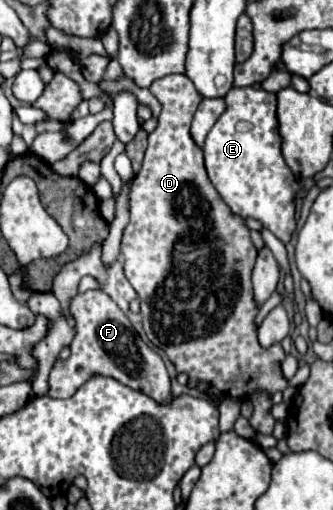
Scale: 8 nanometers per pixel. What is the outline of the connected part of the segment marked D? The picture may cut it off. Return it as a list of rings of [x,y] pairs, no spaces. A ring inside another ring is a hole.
[[[182,73],[156,79],[150,91],[160,101],[162,113],[158,117],[158,127],[148,135],[144,163],[130,191],[130,223],[124,229],[120,249],[124,273],[142,305],[144,331],[148,339],[168,355],[178,373],[190,375],[190,385],[206,381],[226,397],[242,399],[250,397],[254,389],[266,389],[268,393],[282,391],[288,385],[280,371],[284,351],[280,345],[272,345],[270,349],[260,347],[254,327],[258,307],[252,297],[250,273],[258,255],[256,247],[250,241],[244,219],[228,209],[210,183],[202,149],[190,137],[190,123],[202,97]]]

